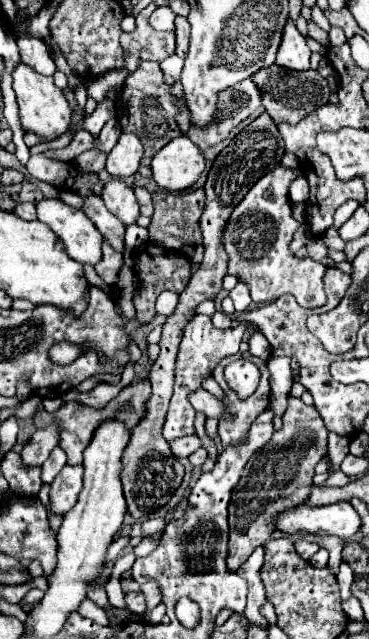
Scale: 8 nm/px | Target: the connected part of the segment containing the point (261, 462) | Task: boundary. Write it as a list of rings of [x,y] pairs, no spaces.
[[[289,396],[289,406],[287,412],[283,414],[283,428],[273,434],[269,444],[265,444],[245,466],[245,474],[239,480],[239,484],[231,492],[231,502],[229,502],[229,558],[227,558],[227,568],[237,570],[249,554],[267,542],[267,538],[275,530],[275,522],[279,514],[287,512],[289,508],[301,506],[307,498],[311,478],[315,474],[315,464],[327,454],[327,428],[315,410],[315,406],[303,404],[301,398]]]

